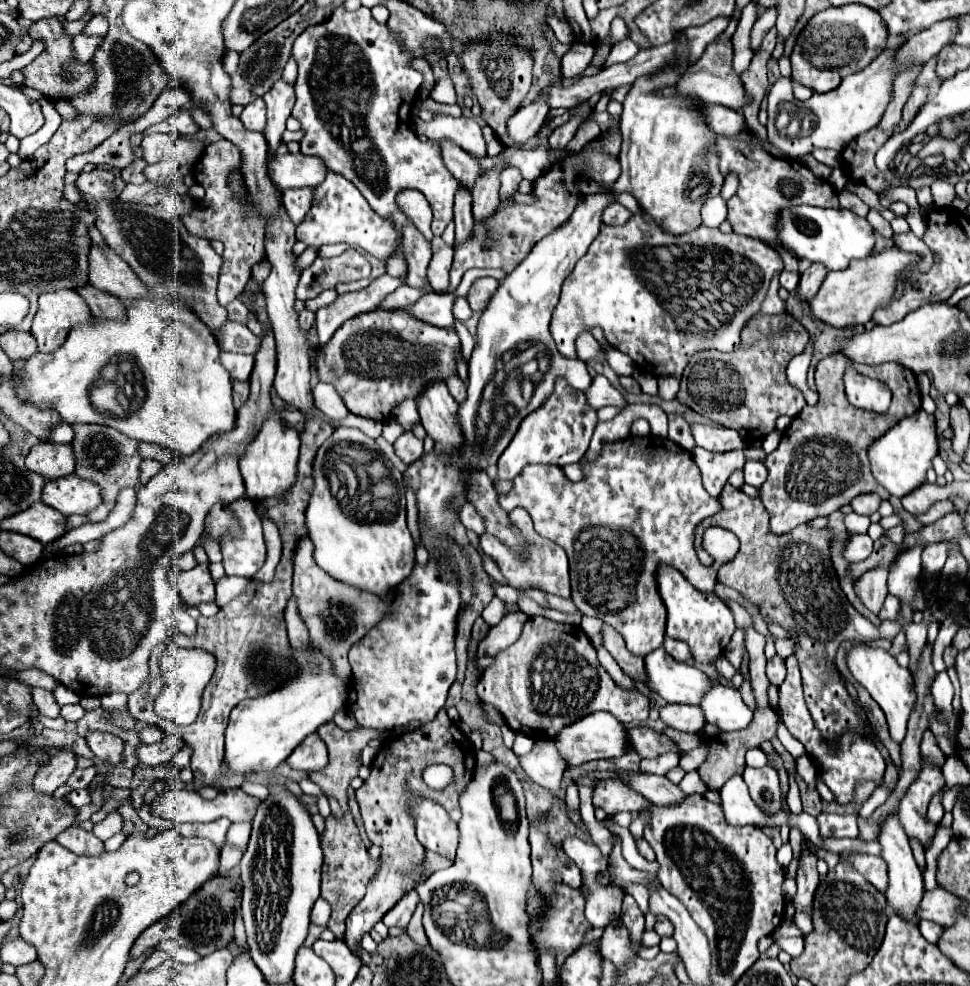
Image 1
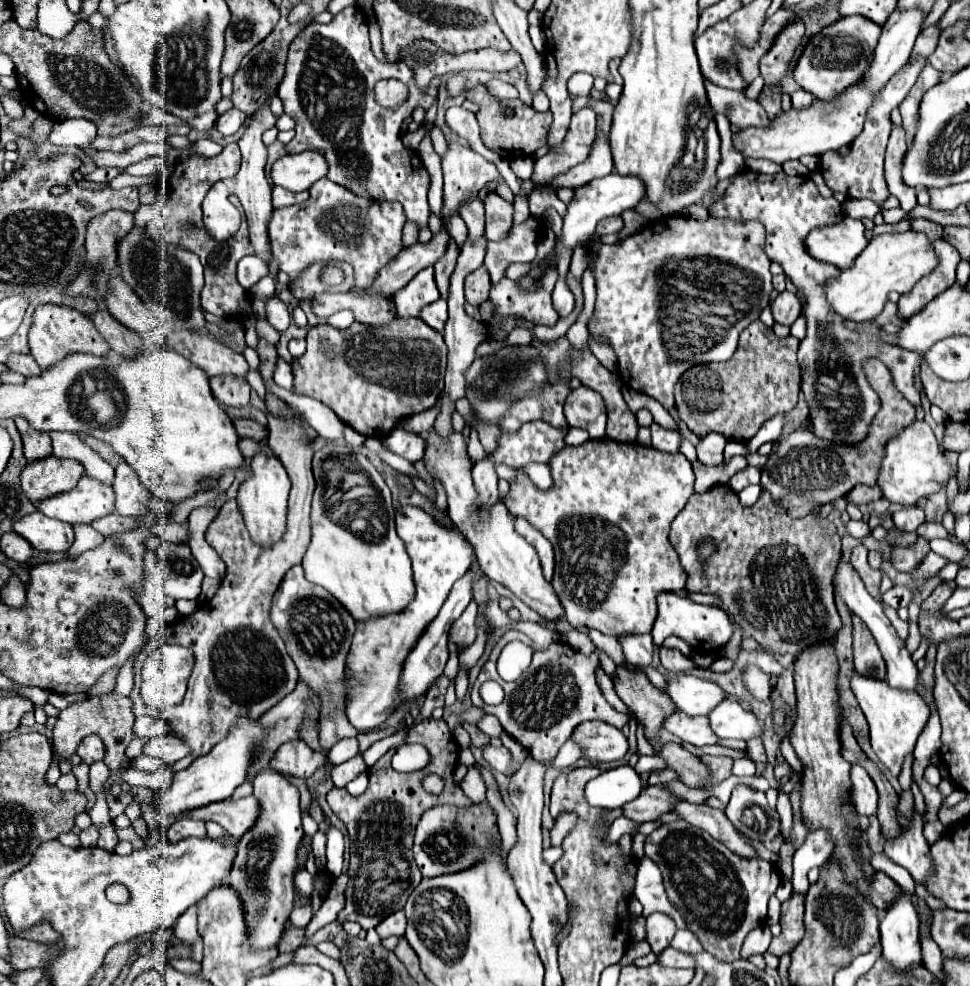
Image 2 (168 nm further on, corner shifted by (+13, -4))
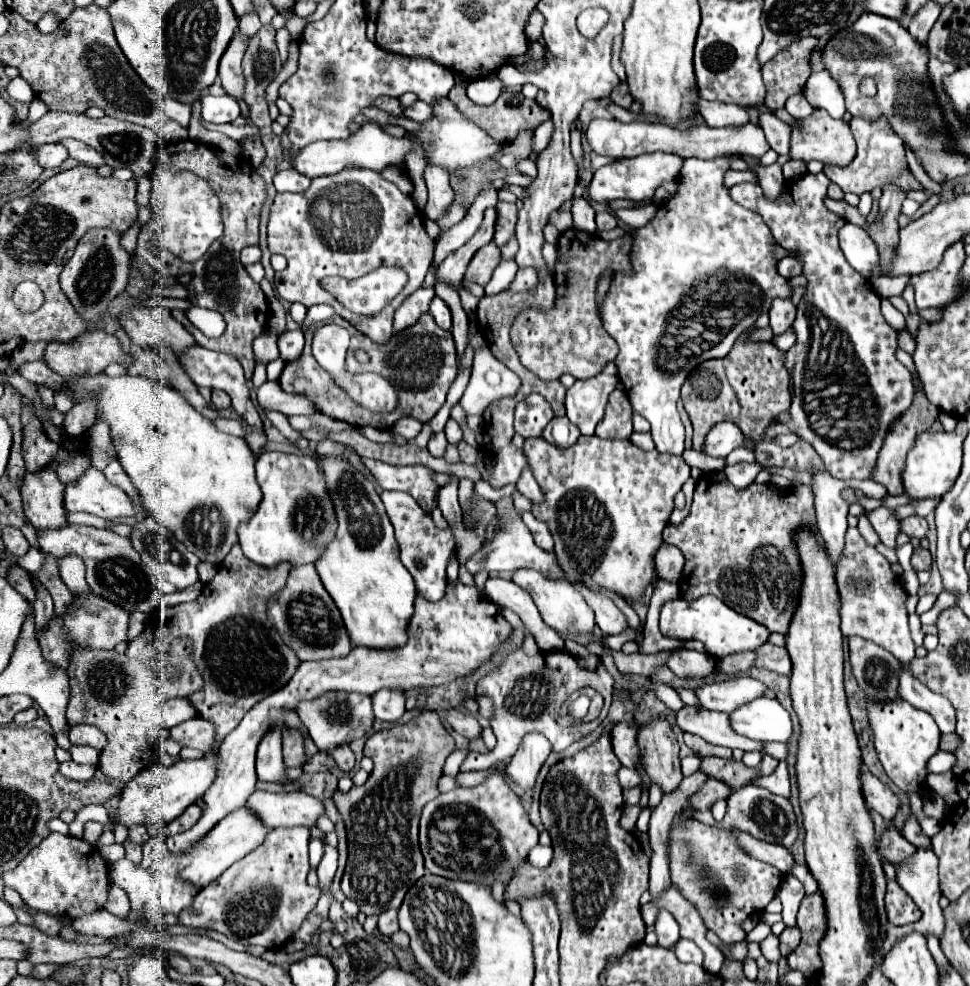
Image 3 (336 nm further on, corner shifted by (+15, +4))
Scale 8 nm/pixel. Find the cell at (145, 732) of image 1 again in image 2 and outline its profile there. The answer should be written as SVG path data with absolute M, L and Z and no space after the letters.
M141 716L135 720L135 726L133 726L133 732L137 738L153 738L153 736L159 736L159 734L165 734L169 730L169 726L159 720L159 718L149 718L149 716Z

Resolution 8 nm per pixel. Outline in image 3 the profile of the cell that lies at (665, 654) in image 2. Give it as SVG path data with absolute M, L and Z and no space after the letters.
M675 650L667 666L679 678L707 678L713 672L715 660L703 652Z

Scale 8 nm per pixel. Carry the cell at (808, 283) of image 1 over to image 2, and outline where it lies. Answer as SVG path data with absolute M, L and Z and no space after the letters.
M785 290L785 292L781 292L775 298L775 302L771 304L771 310L773 310L775 322L791 326L799 318L799 314L801 314L801 304L799 304L799 300L797 300L795 294L791 294L791 292Z

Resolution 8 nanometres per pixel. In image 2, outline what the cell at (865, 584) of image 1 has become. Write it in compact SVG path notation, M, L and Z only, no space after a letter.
M853 614L853 654L855 670L871 678L885 678L885 662L877 648L873 634L867 630L867 624Z

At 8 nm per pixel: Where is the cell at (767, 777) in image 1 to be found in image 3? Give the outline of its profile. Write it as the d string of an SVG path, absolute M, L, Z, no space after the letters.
M745 786L737 792L733 792L727 800L727 814L721 820L721 828L737 828L741 832L751 834L757 840L769 842L769 844L779 844L789 848L797 836L799 836L799 826L797 826L797 816L793 812L793 806L789 798L779 798L771 794L767 788L759 786Z

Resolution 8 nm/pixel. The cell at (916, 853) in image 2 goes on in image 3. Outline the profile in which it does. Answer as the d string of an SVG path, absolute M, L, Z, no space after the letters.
M919 848L911 858L907 858L899 868L897 868L897 882L899 886L913 898L913 902L919 906L919 910L923 912L923 918L917 920L915 924L907 924L905 928L901 930L891 930L891 924L889 924L889 932L887 932L887 940L885 940L885 946L891 948L899 938L903 938L905 934L911 934L911 932L919 932L919 934L933 934L937 938L941 938L943 930L945 930L945 918L943 918L943 912L939 908L939 898L941 898L941 890L939 890L939 876L937 876L937 856L933 854L933 850L923 850Z

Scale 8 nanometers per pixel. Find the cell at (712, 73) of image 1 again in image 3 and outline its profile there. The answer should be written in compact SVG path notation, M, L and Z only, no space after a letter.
M767 112L759 116L761 128L765 132L765 138L769 142L769 146L777 152L777 154L789 154L789 138L791 138L791 128L781 122L775 114Z

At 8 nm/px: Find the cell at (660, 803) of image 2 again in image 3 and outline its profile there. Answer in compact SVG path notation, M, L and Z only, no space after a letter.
M709 778L701 786L701 790L689 798L689 806L693 806L695 810L709 810L717 800L727 800L729 794L733 794L733 790L725 786L725 782L717 782Z

